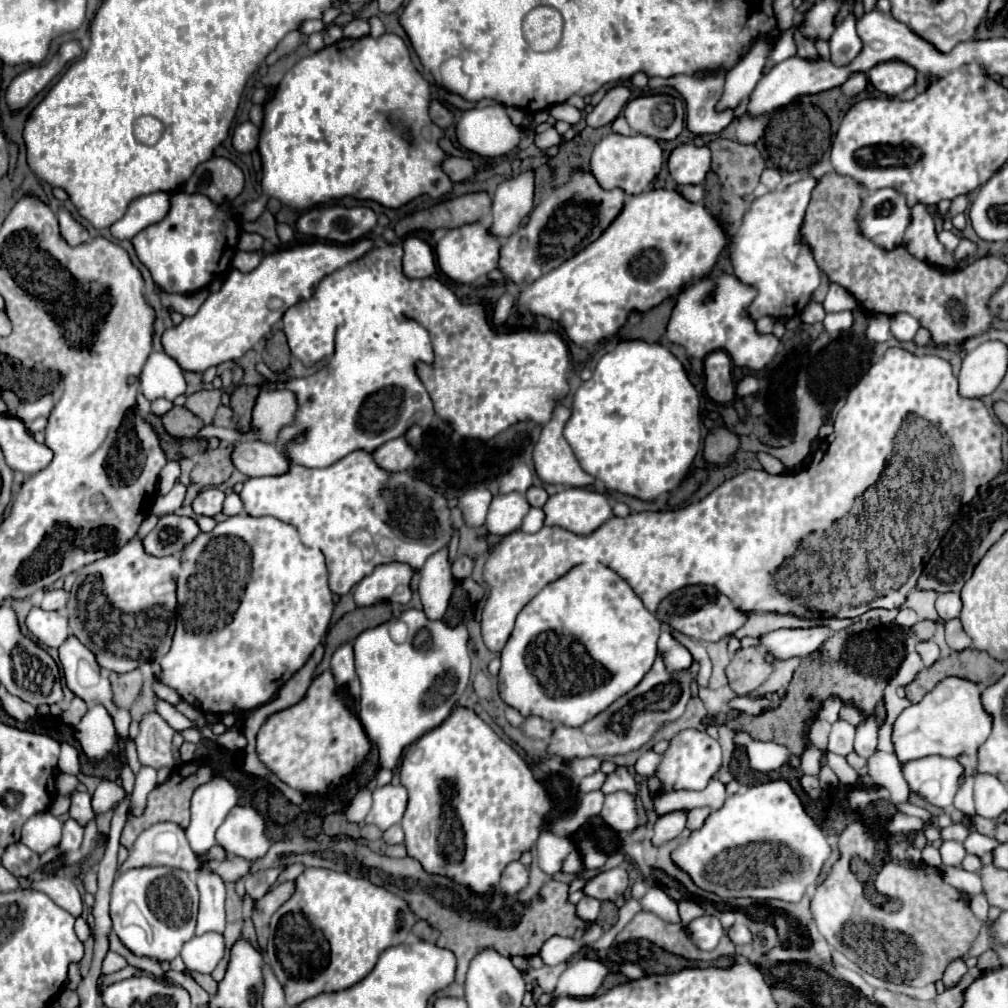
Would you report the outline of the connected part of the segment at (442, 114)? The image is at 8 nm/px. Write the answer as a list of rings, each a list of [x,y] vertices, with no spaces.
[[[433,100],[433,102],[431,102],[429,114],[431,114],[431,120],[433,120],[437,126],[441,126],[441,128],[449,128],[449,126],[455,122],[455,114],[453,114],[445,104],[441,104],[439,100]]]

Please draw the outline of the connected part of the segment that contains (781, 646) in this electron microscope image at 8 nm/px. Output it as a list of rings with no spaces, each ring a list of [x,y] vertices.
[[[815,626],[815,628],[787,628],[761,636],[765,650],[777,658],[805,658],[815,652],[827,638],[831,638],[831,628]]]

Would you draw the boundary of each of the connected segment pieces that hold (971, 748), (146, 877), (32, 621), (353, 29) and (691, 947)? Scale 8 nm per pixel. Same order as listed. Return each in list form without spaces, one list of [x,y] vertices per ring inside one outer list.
[[[945,678],[921,702],[905,708],[893,724],[893,748],[899,762],[917,760],[929,754],[957,758],[961,752],[975,756],[977,748],[991,734],[991,716],[981,708],[979,686],[961,678]]]
[[[141,866],[121,872],[111,888],[111,920],[119,940],[135,954],[171,962],[179,956],[185,940],[195,936],[195,914],[199,908],[199,892],[195,880],[179,868]]]
[[[33,608],[27,616],[29,632],[45,646],[59,648],[69,636],[69,620],[61,612],[47,612],[43,608]]]
[[[355,18],[343,28],[345,38],[361,38],[361,36],[367,36],[367,34],[369,34],[369,22],[363,20],[363,18]]]
[[[639,912],[617,936],[617,942],[625,942],[629,938],[645,938],[645,940],[657,944],[659,948],[671,948],[671,952],[679,952],[679,956],[683,956],[687,960],[713,962],[721,956],[729,956],[735,952],[735,944],[729,940],[729,936],[723,936],[715,950],[703,952],[691,942],[683,924],[665,922],[651,912]]]

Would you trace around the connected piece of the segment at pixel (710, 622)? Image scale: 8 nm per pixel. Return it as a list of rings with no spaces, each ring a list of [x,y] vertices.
[[[685,586],[669,594],[657,610],[657,616],[661,622],[669,624],[677,632],[691,636],[695,640],[707,640],[717,642],[725,636],[733,636],[735,630],[739,630],[747,622],[747,612],[739,610],[725,594],[715,590],[713,586]]]

